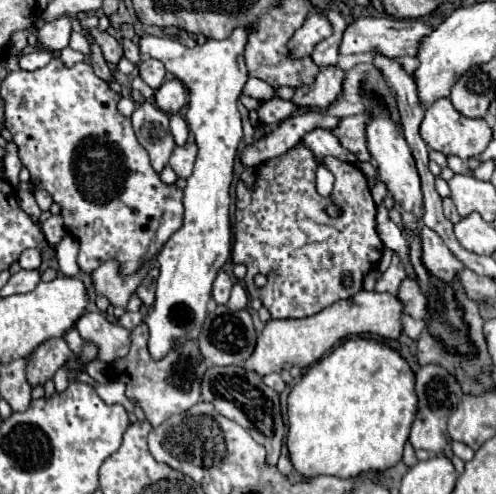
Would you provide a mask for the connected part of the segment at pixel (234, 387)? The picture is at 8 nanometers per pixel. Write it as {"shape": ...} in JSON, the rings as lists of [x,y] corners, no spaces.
{"shape":[[[212,366],[206,370],[202,378],[202,400],[210,402],[218,414],[238,422],[242,428],[250,432],[250,436],[266,448],[266,462],[276,466],[282,442],[286,436],[286,428],[282,422],[278,392],[270,390],[260,374],[248,372],[242,366]]]}

